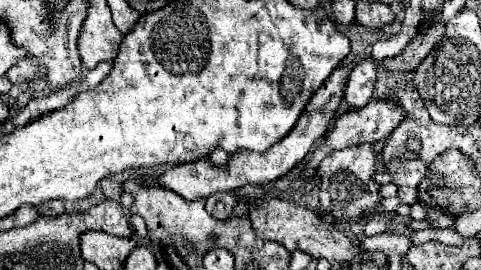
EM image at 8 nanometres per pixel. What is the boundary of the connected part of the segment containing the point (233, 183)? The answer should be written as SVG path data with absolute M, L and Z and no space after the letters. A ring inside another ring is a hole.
M350 66L336 68L328 76L328 80L318 88L318 92L310 98L304 114L300 116L296 126L290 130L290 134L284 136L280 142L276 142L272 148L268 148L264 154L240 150L240 152L234 152L232 158L224 166L214 166L210 160L180 164L180 166L174 166L174 168L154 176L154 180L158 184L174 190L176 194L180 194L186 200L196 200L196 198L208 198L214 192L232 192L234 188L240 188L244 184L268 184L272 180L282 178L286 172L290 172L310 152L312 144L326 132L330 120L334 118L334 112L338 110L338 106L342 102L342 92L344 92L346 78L348 78L350 70L352 70Z

